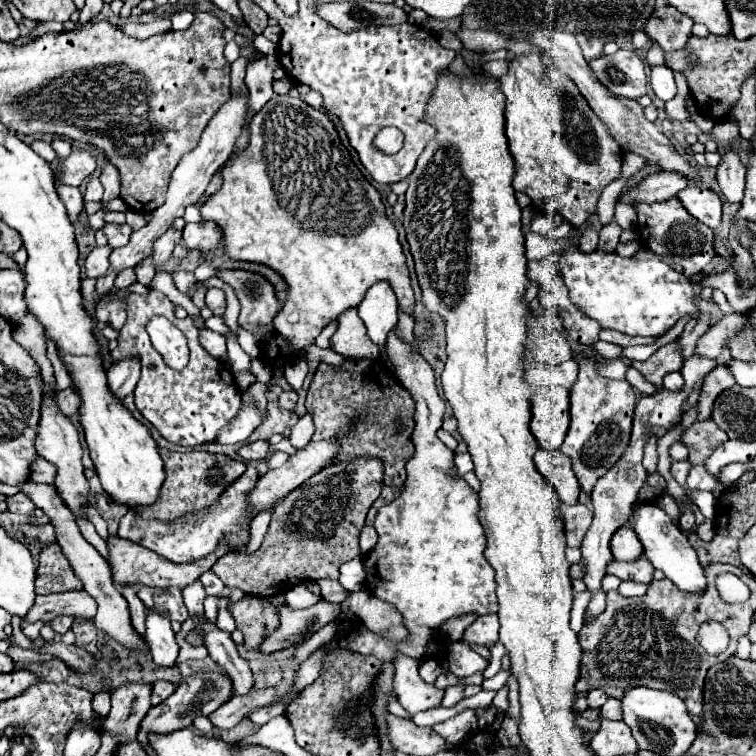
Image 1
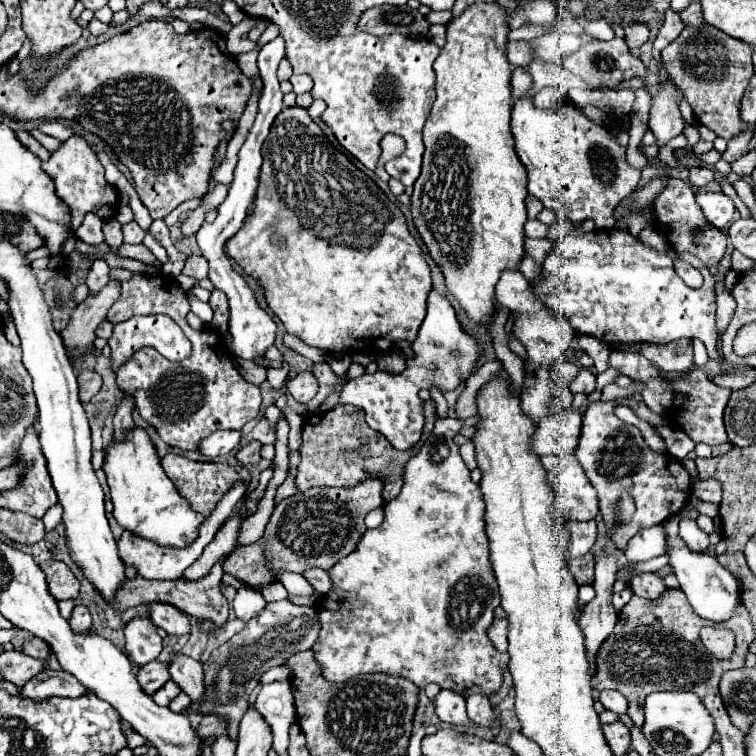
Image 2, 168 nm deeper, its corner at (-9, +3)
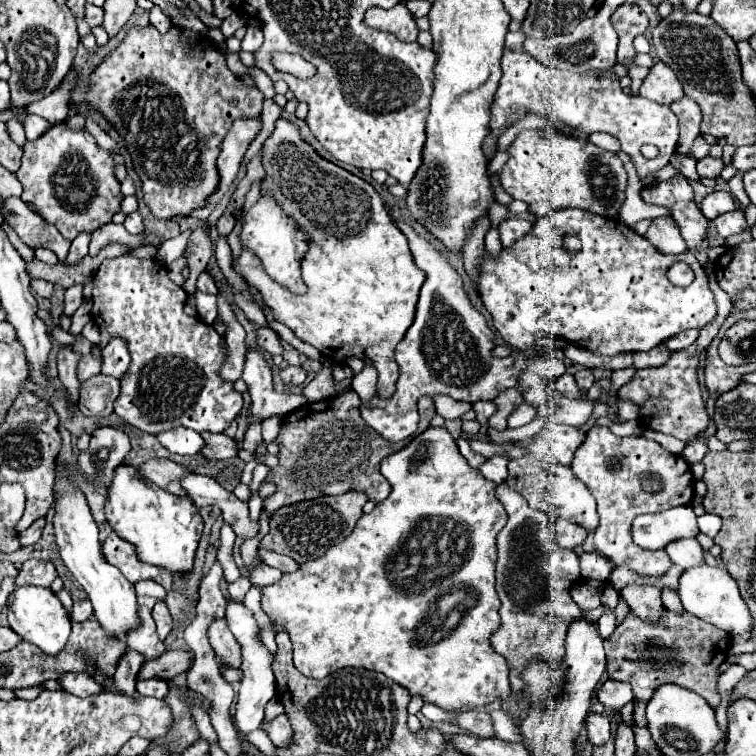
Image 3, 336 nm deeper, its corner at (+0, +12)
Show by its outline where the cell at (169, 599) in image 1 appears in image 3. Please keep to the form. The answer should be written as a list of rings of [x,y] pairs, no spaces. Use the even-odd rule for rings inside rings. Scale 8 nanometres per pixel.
[[[161,600],[155,604],[153,608],[153,620],[157,624],[157,634],[159,634],[159,640],[165,640],[167,634],[171,632],[173,628],[173,620],[171,620],[171,614],[167,610],[167,604]]]

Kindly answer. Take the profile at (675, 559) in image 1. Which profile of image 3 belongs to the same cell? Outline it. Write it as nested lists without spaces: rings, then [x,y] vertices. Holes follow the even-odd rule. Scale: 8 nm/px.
[[[701,564],[685,570],[679,582],[679,598],[683,602],[683,608],[689,610],[691,616],[697,616],[707,624],[713,624],[729,632],[731,636],[741,636],[743,640],[753,638],[753,618],[749,614],[749,608],[741,598],[735,580],[723,566],[713,568],[709,564]]]

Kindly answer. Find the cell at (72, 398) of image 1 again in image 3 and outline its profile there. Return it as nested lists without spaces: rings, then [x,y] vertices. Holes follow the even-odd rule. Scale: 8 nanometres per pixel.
[[[87,354],[87,356],[81,356],[79,364],[77,364],[77,376],[81,382],[89,380],[91,376],[99,374],[101,372],[101,358],[93,356],[93,354]]]

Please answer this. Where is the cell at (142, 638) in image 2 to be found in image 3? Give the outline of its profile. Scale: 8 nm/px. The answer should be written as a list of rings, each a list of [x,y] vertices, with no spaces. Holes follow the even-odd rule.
[[[127,650],[127,654],[119,660],[117,672],[113,676],[113,686],[117,694],[137,698],[135,682],[137,682],[137,672],[141,670],[141,666],[143,666],[143,656],[139,652]]]

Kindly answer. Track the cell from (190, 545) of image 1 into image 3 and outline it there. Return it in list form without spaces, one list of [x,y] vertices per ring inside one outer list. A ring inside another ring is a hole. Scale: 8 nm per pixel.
[[[111,532],[103,542],[103,556],[105,560],[109,560],[109,564],[119,568],[121,574],[125,574],[125,578],[133,584],[141,580],[153,580],[161,572],[161,568],[139,562],[133,544],[119,538],[115,532]]]

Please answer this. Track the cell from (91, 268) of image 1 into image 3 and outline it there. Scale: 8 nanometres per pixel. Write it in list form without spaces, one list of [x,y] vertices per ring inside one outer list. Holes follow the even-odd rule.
[[[81,284],[71,286],[71,288],[65,290],[65,310],[63,310],[63,314],[67,318],[71,318],[75,314],[75,310],[81,306],[81,302],[83,302],[83,294],[81,292],[83,292]]]

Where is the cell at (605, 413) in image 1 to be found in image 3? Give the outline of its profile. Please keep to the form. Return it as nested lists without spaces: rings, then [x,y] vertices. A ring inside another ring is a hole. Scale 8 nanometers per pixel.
[[[593,426],[587,432],[587,440],[575,452],[571,470],[597,500],[597,512],[601,516],[601,524],[595,530],[597,550],[603,556],[607,556],[615,566],[627,566],[639,576],[655,576],[655,578],[663,576],[671,568],[669,556],[661,552],[641,550],[637,544],[633,544],[631,524],[639,514],[661,512],[675,506],[691,504],[695,492],[691,466],[681,456],[673,456],[665,452],[655,440],[641,438],[641,436],[617,438],[609,428]],[[645,472],[655,472],[661,476],[663,480],[661,492],[651,494],[641,488],[643,484],[641,474]]]

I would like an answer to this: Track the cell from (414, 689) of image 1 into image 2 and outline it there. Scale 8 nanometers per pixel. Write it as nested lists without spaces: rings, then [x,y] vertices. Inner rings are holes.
[[[440,691],[432,703],[440,721],[454,725],[472,725],[472,721],[466,715],[466,703],[462,695],[454,691]]]

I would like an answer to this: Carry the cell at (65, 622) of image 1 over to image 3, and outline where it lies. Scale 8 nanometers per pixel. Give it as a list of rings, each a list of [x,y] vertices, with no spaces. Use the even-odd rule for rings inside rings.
[[[77,600],[73,604],[73,610],[71,610],[71,620],[73,622],[85,622],[91,618],[91,614],[93,614],[93,608],[91,608],[89,600]]]

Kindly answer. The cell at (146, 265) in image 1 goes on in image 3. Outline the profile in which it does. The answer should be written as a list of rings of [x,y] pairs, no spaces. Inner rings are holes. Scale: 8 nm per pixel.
[[[21,198],[5,200],[1,216],[29,248],[49,248],[57,254],[59,262],[65,262],[69,252],[69,240],[65,240],[57,232],[57,228],[53,228],[37,212],[33,212]]]

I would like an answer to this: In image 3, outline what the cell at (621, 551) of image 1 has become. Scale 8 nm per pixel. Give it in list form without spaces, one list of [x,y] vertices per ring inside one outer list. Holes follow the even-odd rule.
[[[679,506],[633,520],[633,542],[645,550],[661,550],[665,544],[699,534],[697,516],[691,506]]]

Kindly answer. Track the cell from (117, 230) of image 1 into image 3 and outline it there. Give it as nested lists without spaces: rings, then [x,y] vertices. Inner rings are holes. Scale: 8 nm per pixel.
[[[139,212],[129,214],[129,216],[127,216],[127,220],[123,222],[123,226],[127,228],[127,232],[129,232],[129,234],[141,234],[141,232],[145,230],[145,226],[143,226],[143,218],[139,216]]]

